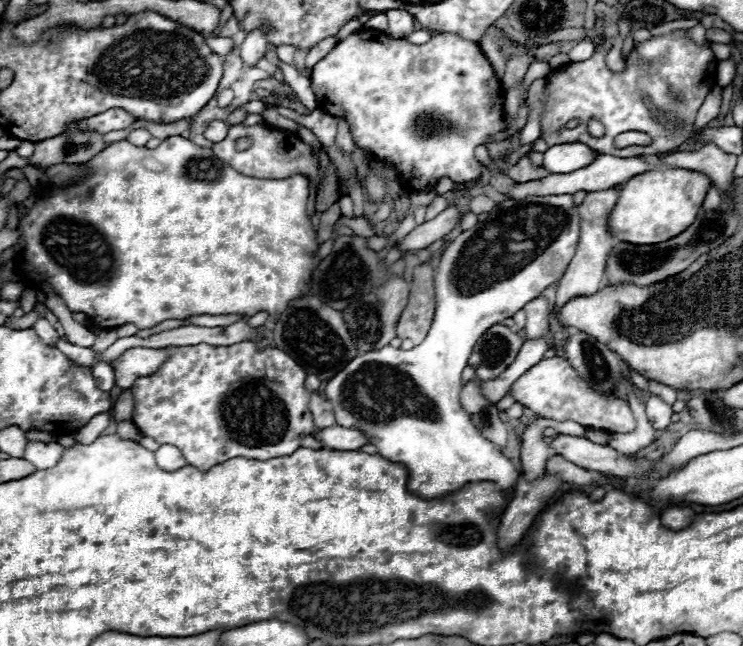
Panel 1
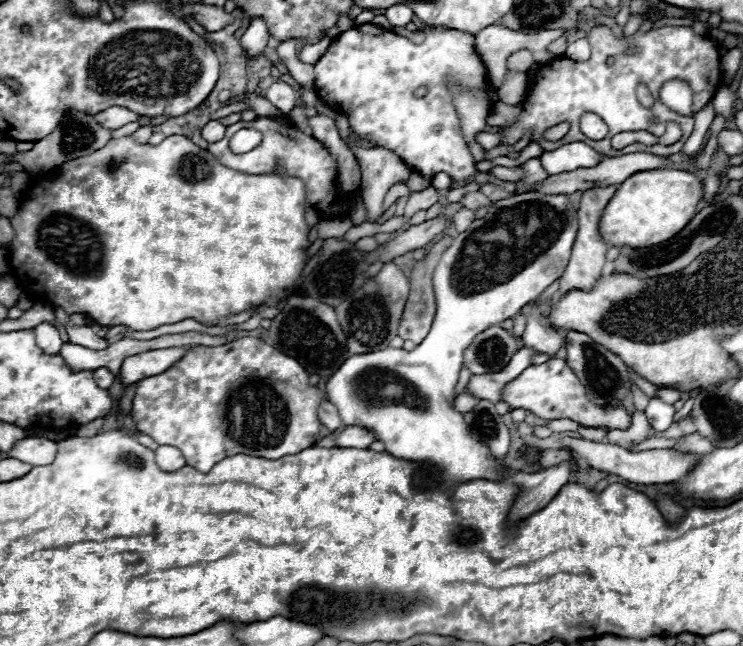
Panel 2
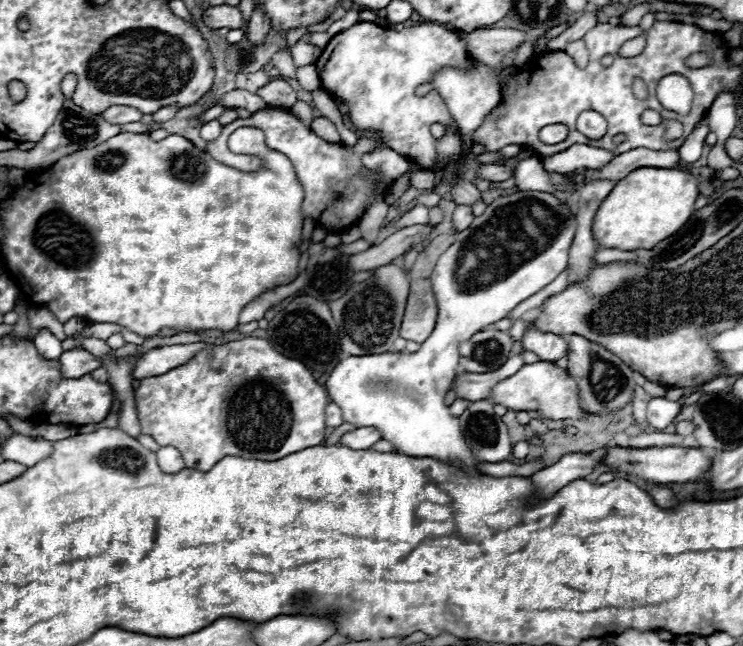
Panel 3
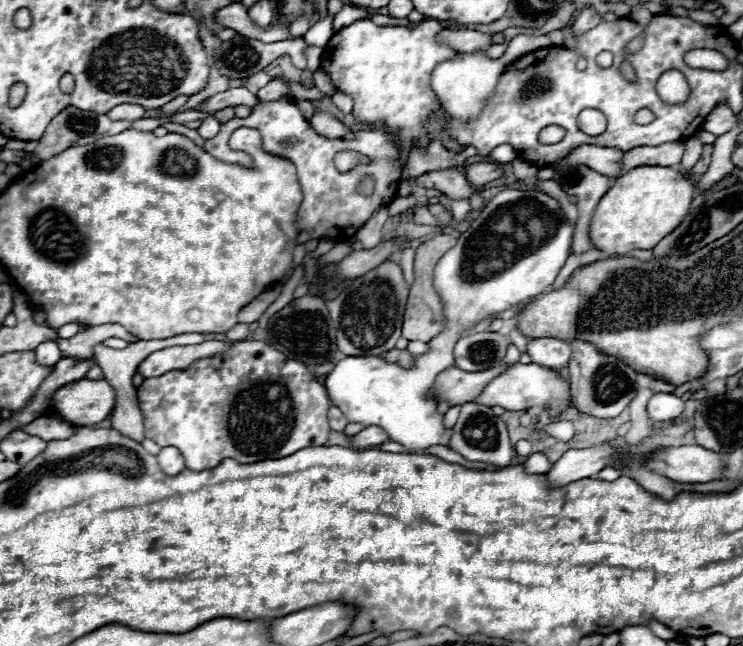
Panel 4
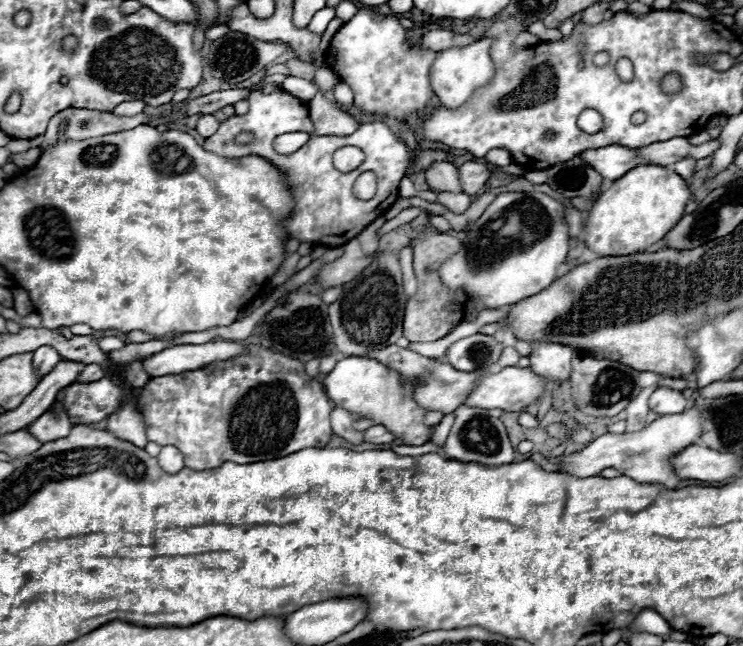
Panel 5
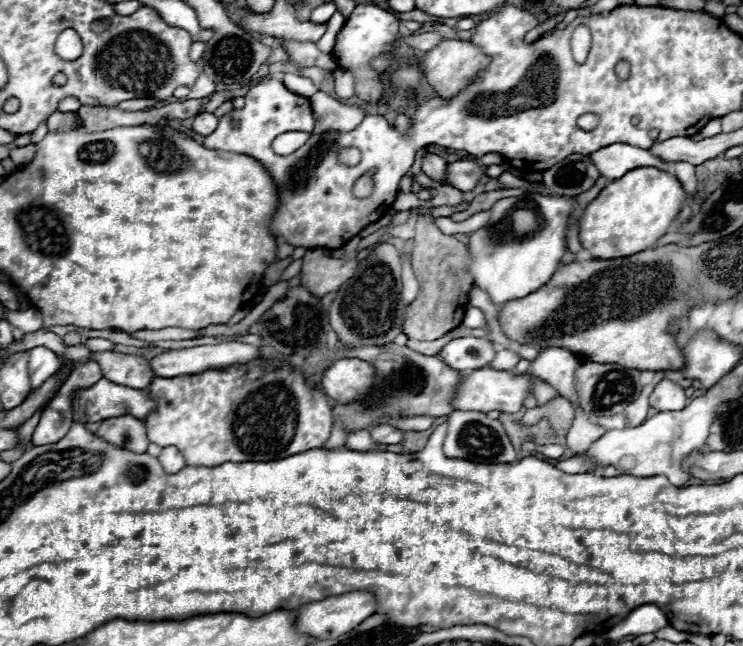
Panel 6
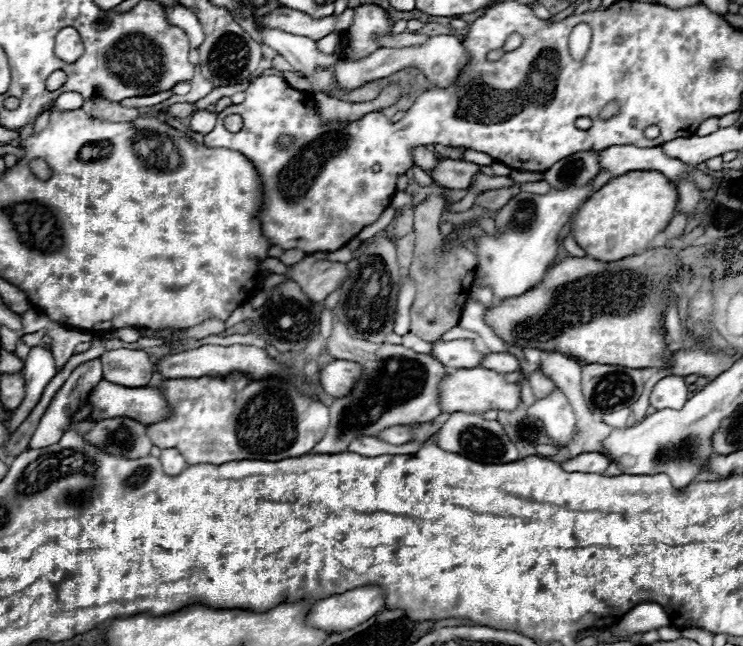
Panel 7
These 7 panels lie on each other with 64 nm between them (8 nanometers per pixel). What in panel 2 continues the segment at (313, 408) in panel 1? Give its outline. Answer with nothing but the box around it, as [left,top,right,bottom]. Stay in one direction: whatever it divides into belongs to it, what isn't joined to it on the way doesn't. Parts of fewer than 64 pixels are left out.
[318,400,340,430]

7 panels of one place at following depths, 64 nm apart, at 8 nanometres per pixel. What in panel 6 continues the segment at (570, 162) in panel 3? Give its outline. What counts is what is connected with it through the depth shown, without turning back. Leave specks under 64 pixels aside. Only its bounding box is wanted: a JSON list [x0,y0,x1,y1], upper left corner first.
[588,144,672,180]

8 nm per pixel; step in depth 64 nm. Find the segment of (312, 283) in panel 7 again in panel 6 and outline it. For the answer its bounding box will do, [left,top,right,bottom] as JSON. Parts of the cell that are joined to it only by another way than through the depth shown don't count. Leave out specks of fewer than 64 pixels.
[300,238,358,298]

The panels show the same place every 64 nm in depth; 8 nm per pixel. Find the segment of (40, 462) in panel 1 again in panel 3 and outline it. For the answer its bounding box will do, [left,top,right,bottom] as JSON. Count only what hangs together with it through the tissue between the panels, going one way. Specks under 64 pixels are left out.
[2,434,52,466]

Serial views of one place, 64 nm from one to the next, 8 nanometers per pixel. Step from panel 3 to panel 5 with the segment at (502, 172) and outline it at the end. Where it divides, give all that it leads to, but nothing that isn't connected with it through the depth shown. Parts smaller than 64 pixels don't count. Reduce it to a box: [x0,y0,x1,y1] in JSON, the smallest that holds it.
[458,162,494,196]

